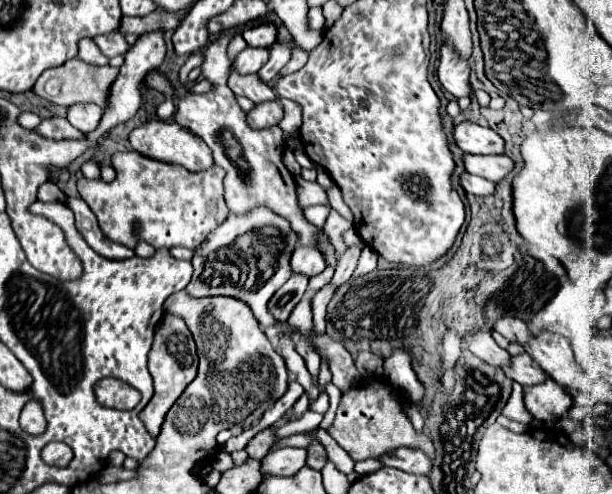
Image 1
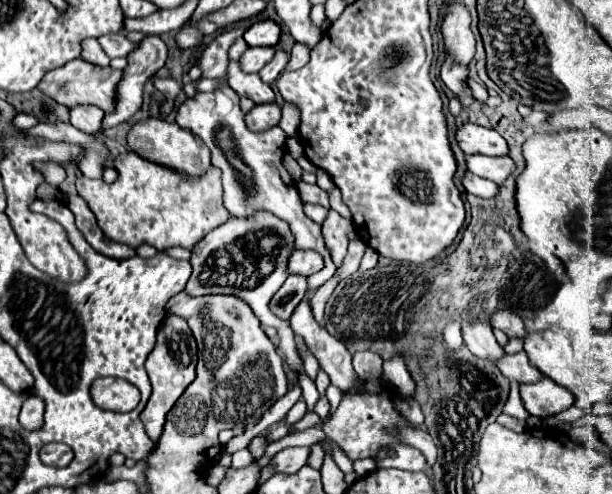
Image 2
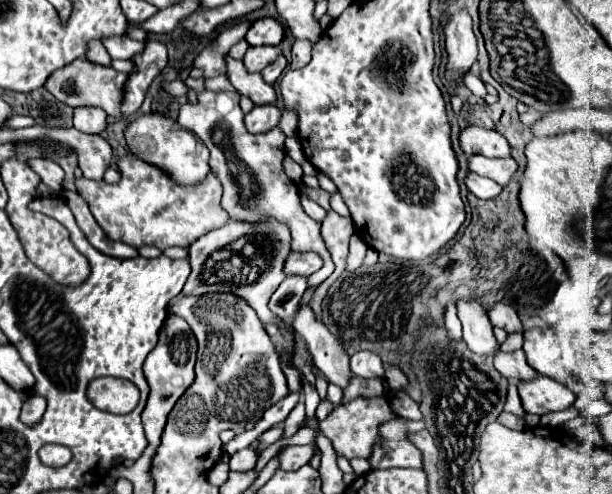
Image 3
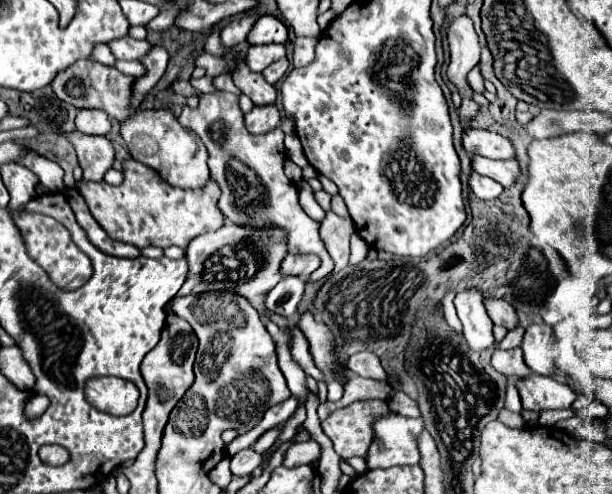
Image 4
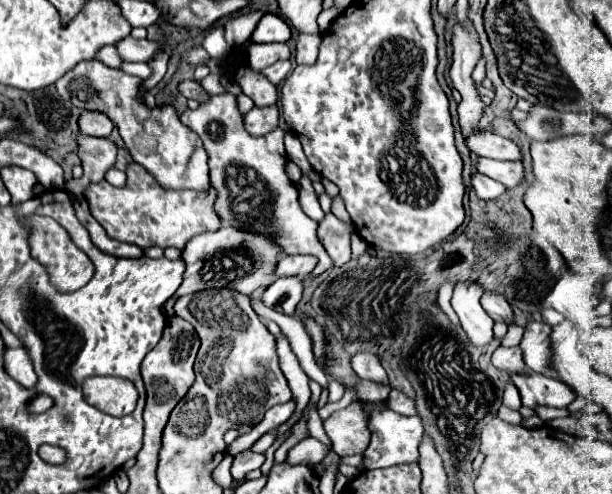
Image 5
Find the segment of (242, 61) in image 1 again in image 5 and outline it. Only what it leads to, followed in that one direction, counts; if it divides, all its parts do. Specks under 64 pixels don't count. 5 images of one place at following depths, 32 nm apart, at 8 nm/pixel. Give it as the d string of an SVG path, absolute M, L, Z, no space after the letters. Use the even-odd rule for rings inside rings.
M250 44L248 46L248 64L252 70L262 70L278 60L290 58L288 44Z

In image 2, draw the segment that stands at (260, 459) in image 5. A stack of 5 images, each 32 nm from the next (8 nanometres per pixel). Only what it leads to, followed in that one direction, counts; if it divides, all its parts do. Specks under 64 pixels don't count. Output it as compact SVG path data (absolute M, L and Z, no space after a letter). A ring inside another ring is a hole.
M245 448L243 450L239 450L233 454L233 467L234 469L242 468L250 465L255 459L251 455L250 451Z

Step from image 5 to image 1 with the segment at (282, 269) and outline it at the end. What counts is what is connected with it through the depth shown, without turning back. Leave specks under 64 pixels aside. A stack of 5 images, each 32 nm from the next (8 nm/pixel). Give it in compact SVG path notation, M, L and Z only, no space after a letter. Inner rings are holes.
M296 248L292 258L290 258L290 268L296 274L304 276L314 276L322 272L322 254L318 250L310 248Z

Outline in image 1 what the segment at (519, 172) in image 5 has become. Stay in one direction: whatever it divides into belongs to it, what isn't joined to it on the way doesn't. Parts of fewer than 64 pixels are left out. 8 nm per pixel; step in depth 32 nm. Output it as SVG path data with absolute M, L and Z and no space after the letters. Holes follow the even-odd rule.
M464 154L466 172L482 176L492 182L502 182L504 176L514 168L514 162L508 156L472 156Z

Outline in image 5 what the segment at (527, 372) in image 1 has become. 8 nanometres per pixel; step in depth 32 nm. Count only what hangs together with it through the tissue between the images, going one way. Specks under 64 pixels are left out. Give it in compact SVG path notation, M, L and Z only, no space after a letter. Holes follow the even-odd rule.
M498 346L492 354L492 364L496 364L496 368L506 370L506 372L526 372L526 364L522 360L522 350L520 346L512 346L512 348L504 348Z

